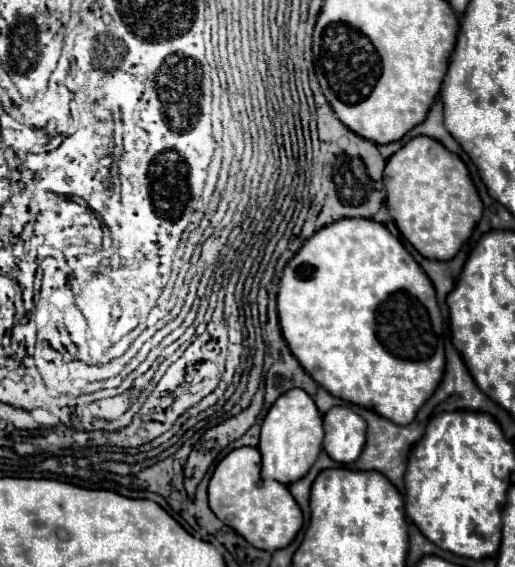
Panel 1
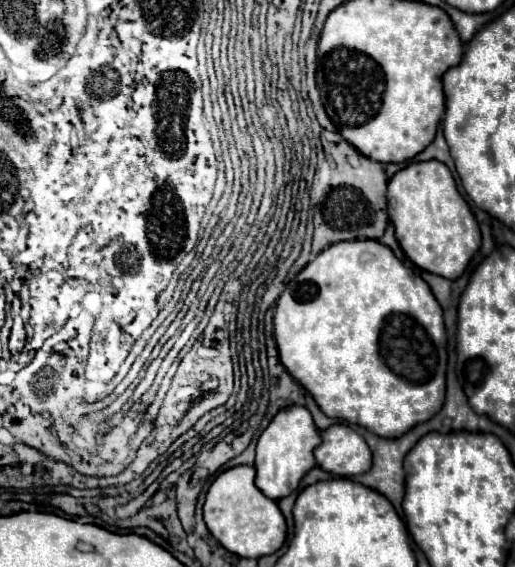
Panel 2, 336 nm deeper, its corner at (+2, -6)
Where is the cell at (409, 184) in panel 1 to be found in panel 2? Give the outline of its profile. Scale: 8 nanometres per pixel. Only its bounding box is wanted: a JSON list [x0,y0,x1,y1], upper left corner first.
[387,161,481,279]

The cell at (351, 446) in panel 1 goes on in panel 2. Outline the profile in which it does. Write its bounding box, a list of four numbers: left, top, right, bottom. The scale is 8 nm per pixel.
[315,423,371,477]

